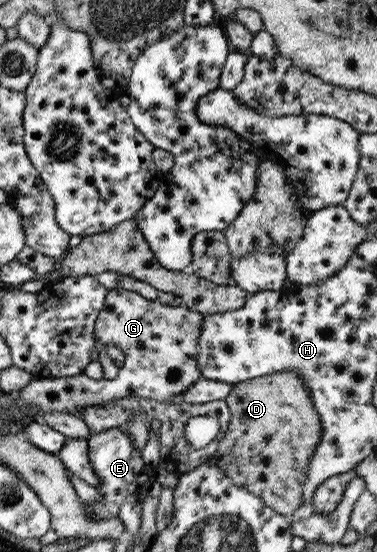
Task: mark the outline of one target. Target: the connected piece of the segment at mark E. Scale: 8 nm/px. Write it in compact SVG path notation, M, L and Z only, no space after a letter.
M120 428L107 429L92 434L87 444L89 445L89 460L94 473L99 477L100 493L103 498L94 503L87 503L85 509L95 513L95 519L117 519L120 507L129 495L133 495L138 501L147 497L147 491L152 486L152 480L144 479L142 469L144 460L141 451L134 448L130 436L126 430Z

